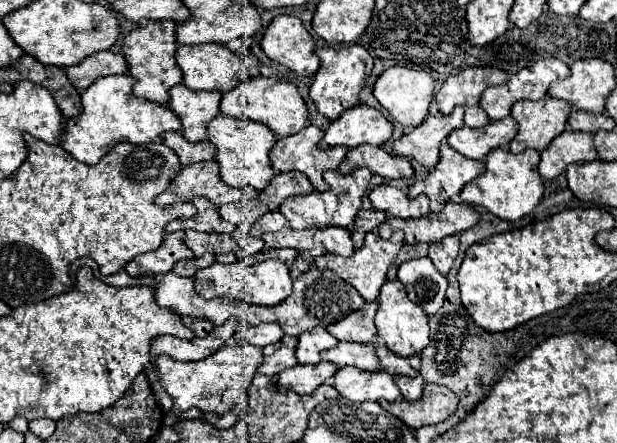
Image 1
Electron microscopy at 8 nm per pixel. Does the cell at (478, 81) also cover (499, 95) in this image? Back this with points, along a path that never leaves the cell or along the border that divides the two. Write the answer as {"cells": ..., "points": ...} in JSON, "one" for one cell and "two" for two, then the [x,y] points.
{"cells":"two","points":[[491,121],[482,110],[480,102],[482,94],[486,88],[508,82],[509,75]]}

